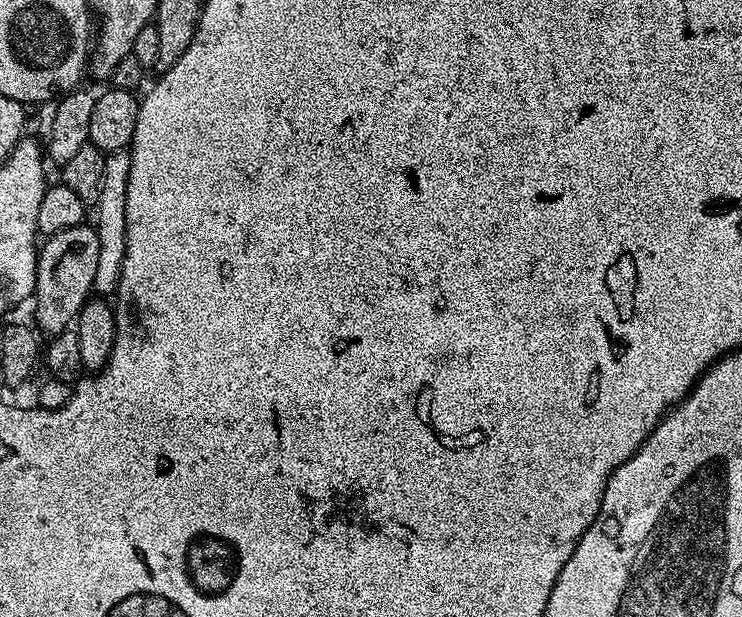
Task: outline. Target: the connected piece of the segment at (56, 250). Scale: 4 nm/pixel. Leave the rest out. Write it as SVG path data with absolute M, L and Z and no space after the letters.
M91 223L70 226L58 234L47 237L39 245L36 258L36 321L35 327L45 337L69 331L85 301L93 295L98 274L98 234Z

